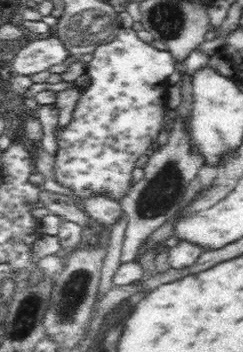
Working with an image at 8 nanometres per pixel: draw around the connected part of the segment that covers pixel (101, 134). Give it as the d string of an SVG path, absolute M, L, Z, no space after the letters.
M120 27L116 37L108 43L97 45L92 60L87 63L87 74L91 85L85 90L76 104L73 118L64 128L55 132L58 154L55 157L54 171L58 182L73 190L74 194L85 198L92 194L106 194L118 199L130 188L131 172L136 167L134 160L144 154L152 144L157 144L163 136L158 130L162 124L162 106L167 92L168 77L176 73L175 58L162 46L148 44L136 35L136 30Z

